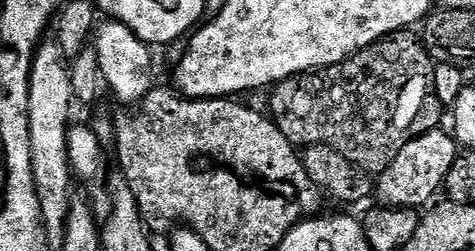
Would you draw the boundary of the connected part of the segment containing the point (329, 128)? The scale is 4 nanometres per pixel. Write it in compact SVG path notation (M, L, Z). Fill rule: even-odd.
M392 35L383 38L382 41L374 41L369 47L365 47L360 53L354 53L352 57L347 57L341 63L331 65L322 71L312 71L309 73L299 73L296 77L290 77L279 82L270 90L271 93L271 110L269 116L275 125L281 131L281 135L285 135L285 139L296 147L306 147L308 145L328 145L333 147L333 151L337 151L341 155L345 155L345 159L349 159L349 163L358 165L364 173L368 175L378 175L387 168L387 164L395 158L396 152L400 146L403 132L414 123L419 112L423 109L427 97L432 92L432 82L429 78L432 76L433 62L427 56L426 50L420 45L418 40L410 41L407 35Z

